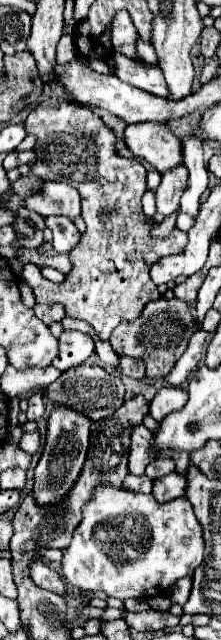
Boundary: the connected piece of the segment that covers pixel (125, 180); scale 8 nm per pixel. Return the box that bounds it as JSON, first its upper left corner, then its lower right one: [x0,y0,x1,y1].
[21,97,187,341]

